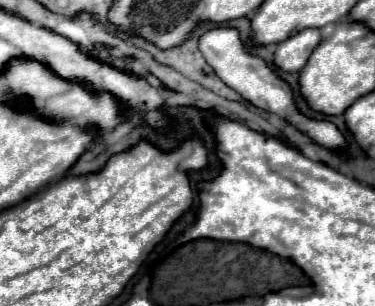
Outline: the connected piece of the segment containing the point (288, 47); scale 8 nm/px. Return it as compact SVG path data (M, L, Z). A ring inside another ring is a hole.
M304 29L292 35L290 39L278 43L274 51L276 67L288 73L300 71L306 65L308 57L312 55L312 49L316 49L316 45L320 43L320 39L322 39L320 29Z

